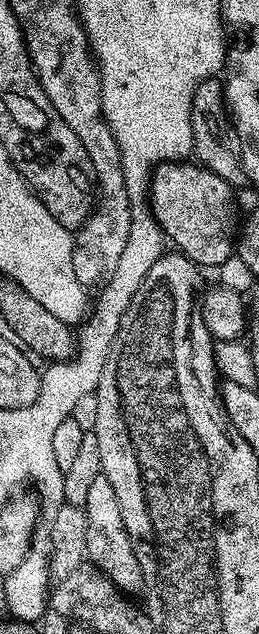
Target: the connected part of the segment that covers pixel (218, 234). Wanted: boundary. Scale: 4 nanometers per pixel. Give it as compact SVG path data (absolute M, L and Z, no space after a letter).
M191 160L161 162L153 171L155 219L164 235L179 245L178 253L200 268L217 268L233 257L233 243L237 238L234 193L230 182Z

